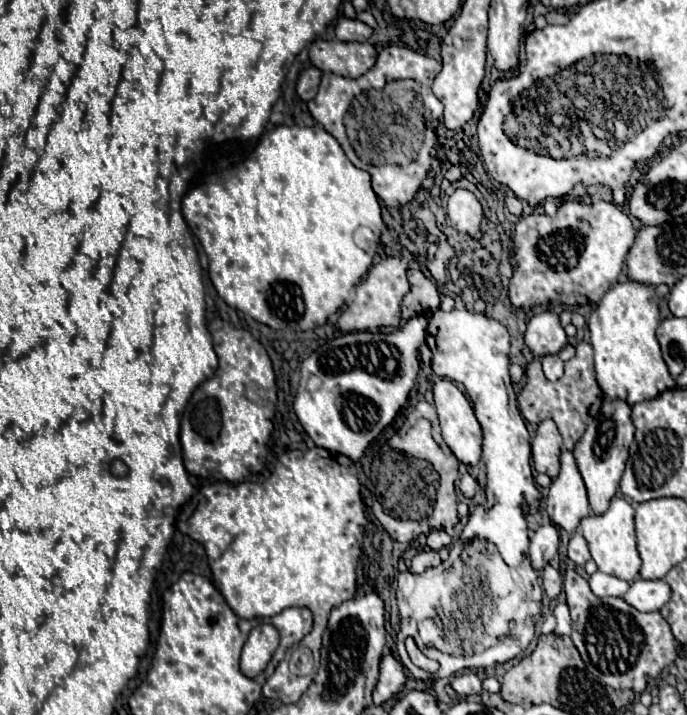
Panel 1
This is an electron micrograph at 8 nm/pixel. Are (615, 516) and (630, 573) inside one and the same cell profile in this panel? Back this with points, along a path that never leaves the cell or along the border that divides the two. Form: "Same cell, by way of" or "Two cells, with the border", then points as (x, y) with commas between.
Same cell, by way of (622, 559)

